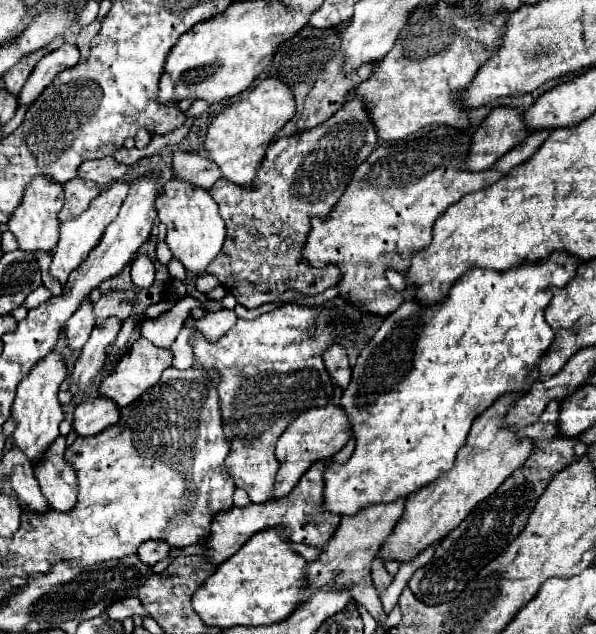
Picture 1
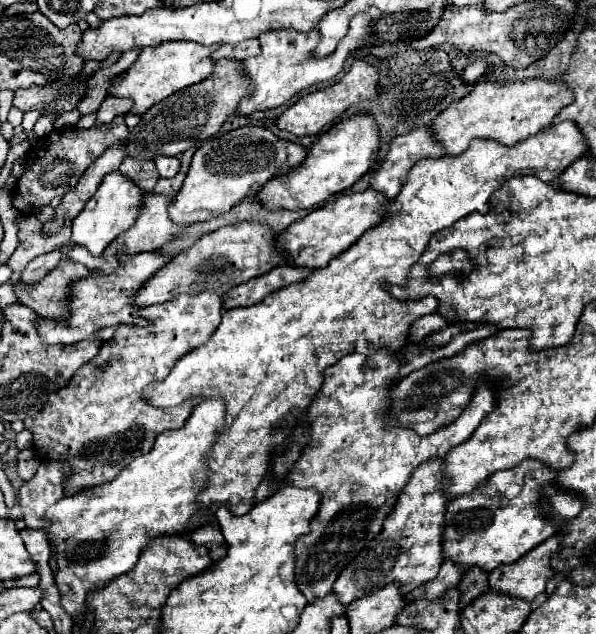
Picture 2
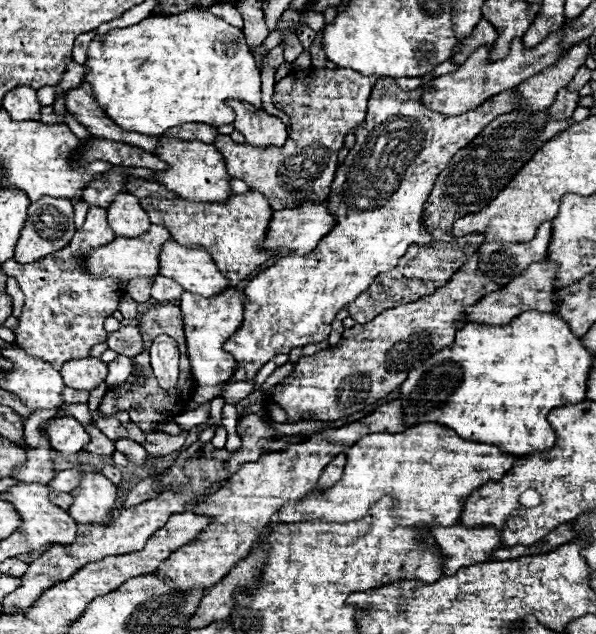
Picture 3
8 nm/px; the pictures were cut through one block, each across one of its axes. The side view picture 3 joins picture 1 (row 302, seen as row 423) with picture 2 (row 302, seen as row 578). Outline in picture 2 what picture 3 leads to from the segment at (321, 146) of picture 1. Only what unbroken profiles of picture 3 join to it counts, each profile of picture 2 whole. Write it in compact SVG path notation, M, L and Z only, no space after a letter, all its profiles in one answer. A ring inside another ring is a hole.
M60 260L58 266L34 284L14 282L18 300L42 318L62 320L68 316L68 288L74 280L74 268L84 268L72 260Z

